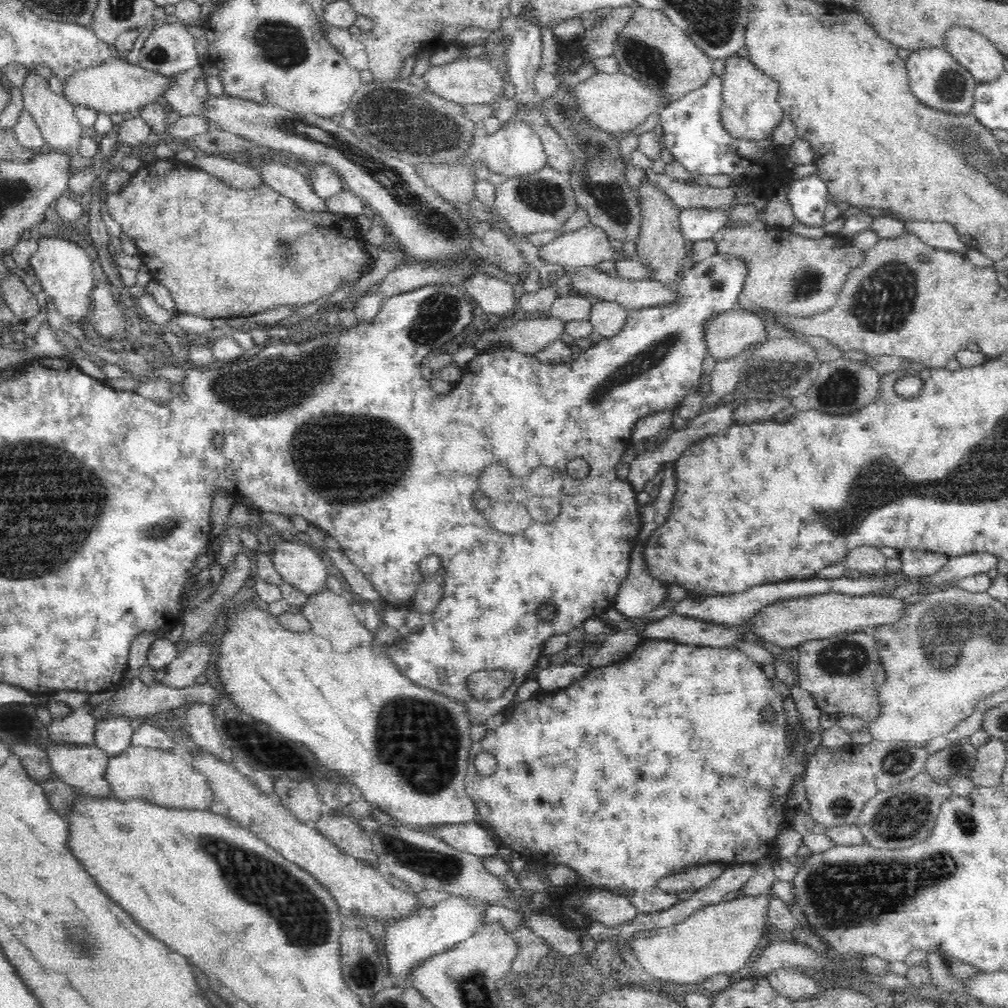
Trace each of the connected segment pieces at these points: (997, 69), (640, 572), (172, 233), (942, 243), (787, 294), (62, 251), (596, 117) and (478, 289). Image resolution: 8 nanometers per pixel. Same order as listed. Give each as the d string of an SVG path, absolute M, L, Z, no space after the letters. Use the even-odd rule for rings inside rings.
M953 28L946 36L946 50L959 64L966 67L978 85L994 84L1006 74L1006 58L979 32L968 28Z
M637 540L633 548L629 574L617 592L614 609L627 617L643 617L653 611L664 598L667 590L649 574L645 564L646 543Z
M175 159L153 160L152 162L142 163L119 192L107 192L107 208L111 218L123 228L123 234L135 240L138 255L143 264L149 269L152 278L162 283L170 292L172 299L176 303L176 314L180 315L202 317L208 320L214 318L227 319L236 316L249 317L260 314L260 312L266 312L266 310L276 308L279 305L314 303L318 300L321 301L324 297L329 298L332 296L342 282L354 282L354 280L358 280L370 272L362 248L367 239L362 238L362 235L354 229L354 225L350 225L346 215L342 213L334 214L330 211L306 212L300 207L296 207L294 202L288 199L287 196L282 196L277 190L268 185L257 189L238 190L232 184L227 185L217 176Z
M904 221L905 237L914 235L928 246L937 248L944 252L966 254L968 244L966 244L953 227L947 222L918 222Z
M761 218L752 224L726 225L713 240L715 254L723 257L736 257L748 267L743 290L738 303L733 308L756 313L764 310L776 317L805 319L830 310L838 301L839 293L842 291L849 272L858 268L865 259L865 253L856 249L841 235L825 234L821 239L812 239L795 234L789 228L768 226Z
M41 237L37 239L37 251L29 260L48 297L52 297L58 312L80 323L90 310L90 292L94 289L94 268L92 256L88 251L68 239L59 237Z
M600 72L586 82L580 82L574 89L569 90L576 103L576 111L594 127L609 132L622 133L638 128L640 124L654 112L660 112L660 99L664 95L653 92L643 86L632 76L620 74L607 74Z
M476 273L461 285L466 296L486 314L506 317L517 310L512 284L488 273Z

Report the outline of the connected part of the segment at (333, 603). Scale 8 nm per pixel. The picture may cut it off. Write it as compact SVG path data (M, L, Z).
M324 589L321 593L311 596L301 610L310 622L311 632L330 641L334 652L347 653L357 646L371 643L373 640L373 634L356 618L352 610L352 600L346 595L339 596L329 589Z

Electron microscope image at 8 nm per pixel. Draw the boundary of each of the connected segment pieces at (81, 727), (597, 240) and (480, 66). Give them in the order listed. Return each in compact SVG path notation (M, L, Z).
M109 694L89 695L88 701L80 708L73 710L70 716L53 719L47 726L49 738L55 742L70 744L95 744L94 723L97 720L95 710L108 702Z
M591 222L574 231L560 235L544 245L539 254L550 264L566 267L593 266L614 258L611 240L603 228Z
M455 59L450 64L438 65L431 69L423 76L430 92L456 104L492 105L494 101L506 98L511 93L509 79L500 73L498 66L492 65L490 59Z

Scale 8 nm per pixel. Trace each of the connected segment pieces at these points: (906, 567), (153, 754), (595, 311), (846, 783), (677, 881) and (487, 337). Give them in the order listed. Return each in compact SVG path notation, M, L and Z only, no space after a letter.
M904 550L900 552L901 570L908 577L928 577L938 575L944 568L948 568L949 558L918 550Z
M130 746L120 755L109 759L105 777L110 785L110 796L121 801L140 798L169 809L201 811L208 811L213 802L214 793L206 776L199 774L187 755L178 749L170 751Z
M595 300L589 318L593 332L601 334L604 339L616 336L626 324L628 313L629 310L620 303Z
M874 739L869 744L852 748L842 747L830 749L819 746L815 754L808 759L803 775L807 798L810 804L808 813L818 825L828 827L856 825L864 805L876 795L886 792L898 783L918 777L925 771L929 756L925 747L916 746L906 741L879 741Z
M708 863L699 867L688 868L678 874L671 874L663 879L663 887L674 892L699 891L716 880L728 865Z
M554 316L523 320L503 331L488 331L475 343L477 354L486 352L492 342L503 342L520 352L536 354L548 348L565 333L566 321Z

